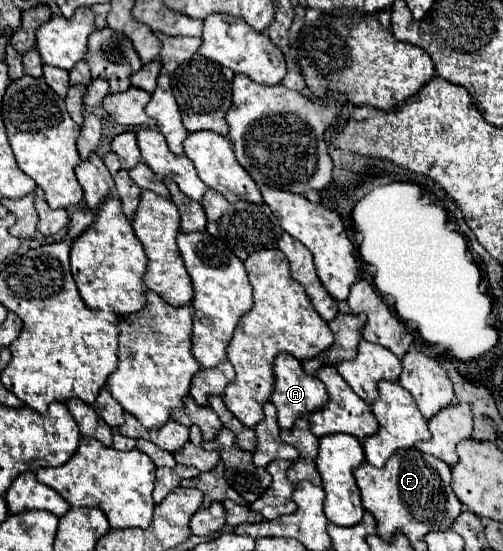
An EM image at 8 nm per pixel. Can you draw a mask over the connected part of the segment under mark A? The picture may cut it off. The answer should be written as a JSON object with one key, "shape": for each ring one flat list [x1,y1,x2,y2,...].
{"shape":[[279,353,275,359,275,389,271,393,271,403,277,407,279,427,291,429,299,415,309,415,313,411,319,411,321,407,325,407,325,401,327,401,327,389,321,383,321,379,315,375,307,375,301,363,293,355]]}

